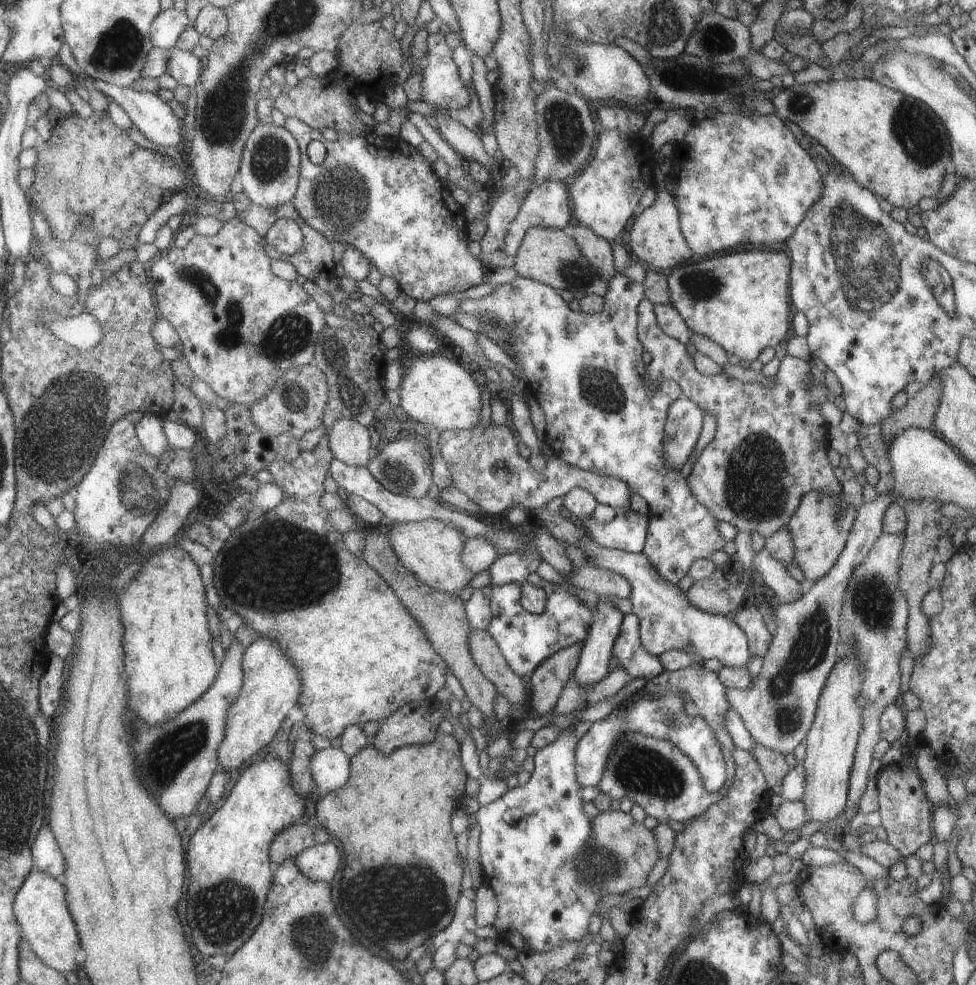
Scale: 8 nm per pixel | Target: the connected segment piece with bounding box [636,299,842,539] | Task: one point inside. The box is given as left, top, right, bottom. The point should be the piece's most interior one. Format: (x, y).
(769, 449)

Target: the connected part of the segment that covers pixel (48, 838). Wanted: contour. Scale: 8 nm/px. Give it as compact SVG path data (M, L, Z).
M46 822L39 829L31 845L31 858L33 858L32 868L34 870L39 870L55 880L61 880L63 877L65 860Z

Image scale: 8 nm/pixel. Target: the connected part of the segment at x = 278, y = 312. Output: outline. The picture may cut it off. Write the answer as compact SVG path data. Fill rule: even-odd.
M235 216L224 222L213 236L194 234L185 248L170 246L146 269L157 315L173 326L187 366L228 405L249 406L263 398L283 372L312 364L314 342L326 326L324 312L301 285L295 281L285 282L270 271L271 259L265 252L265 245L264 237Z

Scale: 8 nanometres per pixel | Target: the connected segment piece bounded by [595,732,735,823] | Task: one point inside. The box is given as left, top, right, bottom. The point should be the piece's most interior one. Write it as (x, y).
(654, 774)

